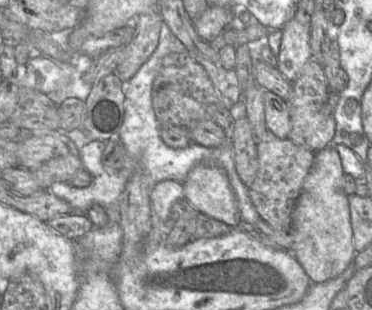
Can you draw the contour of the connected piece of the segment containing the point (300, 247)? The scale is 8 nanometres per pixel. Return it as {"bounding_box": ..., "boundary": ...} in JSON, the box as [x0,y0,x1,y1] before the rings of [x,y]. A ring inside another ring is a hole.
{"bounding_box":[290,145,356,283],"boundary":[[[334,145],[317,151],[292,212],[290,252],[302,266],[311,283],[321,283],[339,276],[356,255],[343,175],[341,159]]]}

